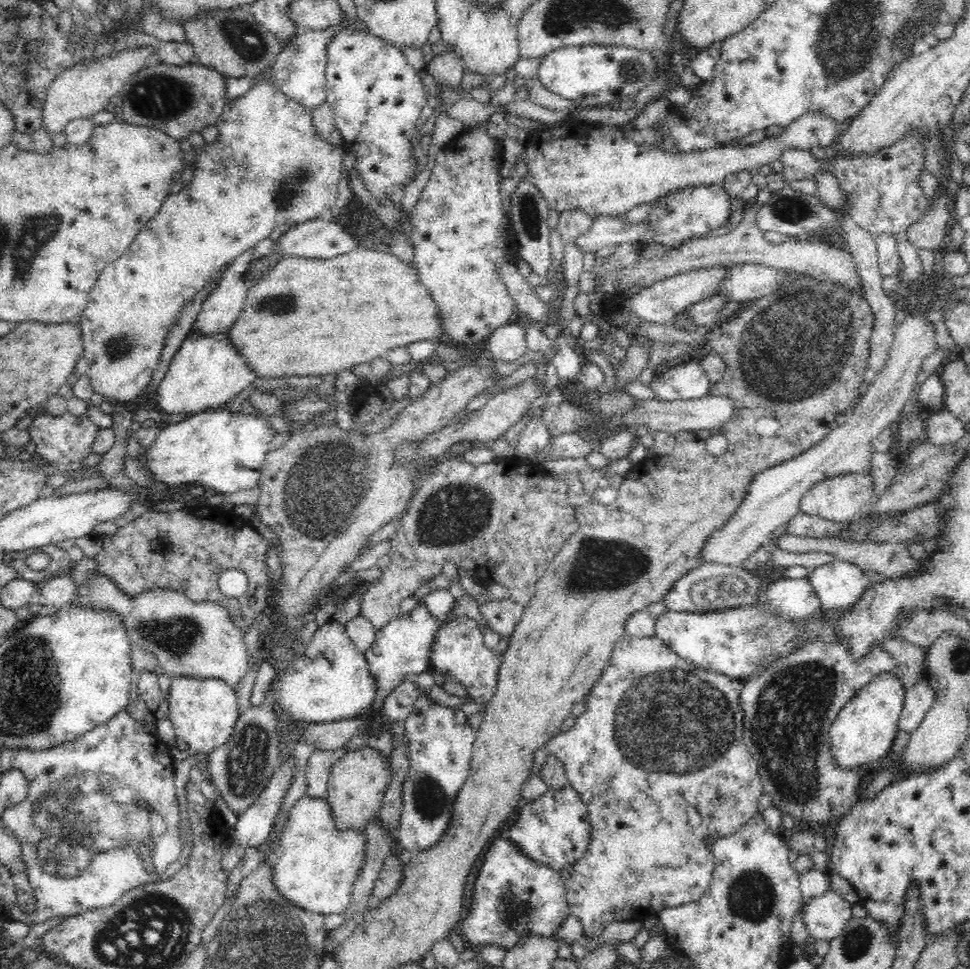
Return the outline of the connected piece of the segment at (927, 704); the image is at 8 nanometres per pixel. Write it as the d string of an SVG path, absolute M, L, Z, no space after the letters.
M925 678L914 684L912 688L906 689L904 709L900 712L900 720L898 720L898 731L905 730L911 734L918 728L934 704L935 691L932 681Z

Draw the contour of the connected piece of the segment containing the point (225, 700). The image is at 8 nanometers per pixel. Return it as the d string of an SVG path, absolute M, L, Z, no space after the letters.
M174 676L167 701L176 737L188 744L188 755L208 755L222 746L230 738L239 717L235 688L217 678Z

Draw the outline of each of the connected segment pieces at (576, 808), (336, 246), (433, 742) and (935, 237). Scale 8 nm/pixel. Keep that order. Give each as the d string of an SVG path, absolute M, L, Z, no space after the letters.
M570 785L548 789L538 800L527 801L507 832L510 840L528 857L552 870L572 866L590 846L590 815L586 803Z
M327 215L296 226L286 227L283 235L276 241L275 247L280 254L286 254L288 257L294 255L320 260L334 258L349 253L351 250L362 248L358 240L354 239L354 236L348 233L337 219L332 220Z
M422 691L414 711L405 722L405 741L409 769L402 789L403 807L398 826L402 848L413 854L432 848L449 825L453 804L470 774L474 741L477 734L462 708L440 706Z
M952 194L935 196L923 218L905 230L908 242L922 250L939 251L946 241L950 225L954 222Z

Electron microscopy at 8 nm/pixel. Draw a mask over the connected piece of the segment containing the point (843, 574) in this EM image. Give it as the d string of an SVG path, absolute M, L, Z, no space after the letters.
M834 561L810 571L808 578L820 599L820 610L838 619L868 590L870 579L856 564Z

